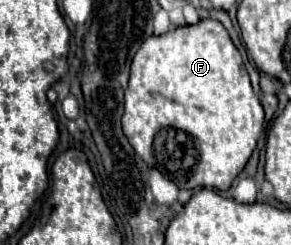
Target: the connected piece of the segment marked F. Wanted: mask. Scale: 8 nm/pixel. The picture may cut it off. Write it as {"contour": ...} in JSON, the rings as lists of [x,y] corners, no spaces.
{"contour":[[[205,18],[199,20],[193,26],[177,26],[161,36],[149,36],[137,50],[137,54],[133,56],[131,62],[131,78],[129,78],[129,86],[125,90],[125,114],[123,114],[123,132],[127,136],[127,140],[133,144],[135,152],[153,168],[157,168],[161,174],[167,174],[179,188],[215,188],[215,190],[227,190],[235,176],[245,168],[247,160],[251,158],[251,152],[255,150],[257,138],[263,130],[263,122],[265,122],[265,114],[263,114],[263,106],[259,102],[259,98],[255,96],[251,82],[249,82],[249,74],[243,66],[243,58],[239,54],[239,50],[235,48],[235,44],[229,38],[229,32],[225,30],[225,26],[213,18]]]}

